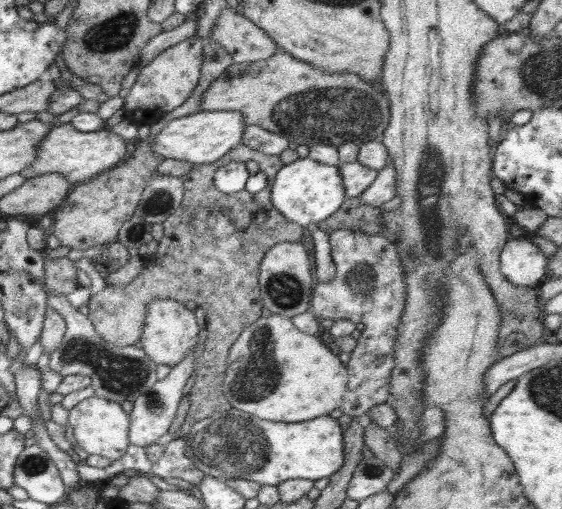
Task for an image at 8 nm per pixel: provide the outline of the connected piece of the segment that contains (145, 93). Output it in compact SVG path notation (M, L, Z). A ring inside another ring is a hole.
M196 36L156 55L140 69L140 74L124 98L125 119L139 125L151 126L164 114L180 107L198 85L202 64L203 41Z

